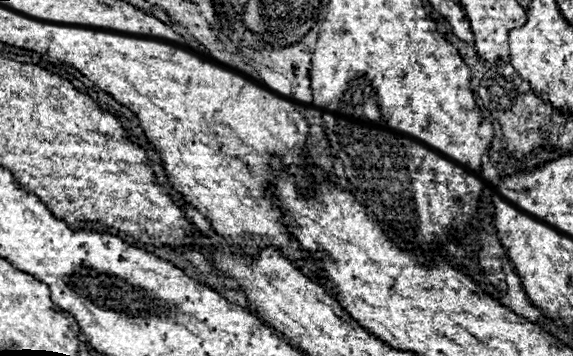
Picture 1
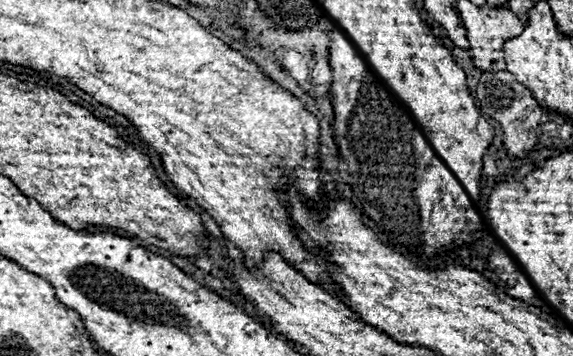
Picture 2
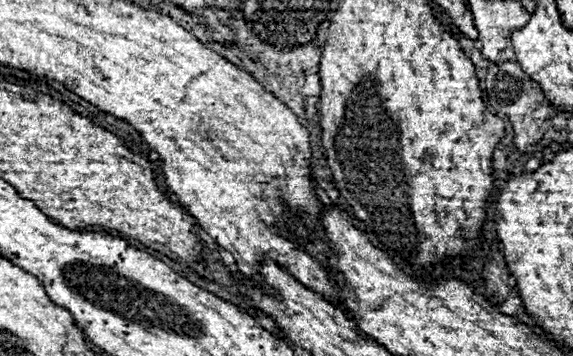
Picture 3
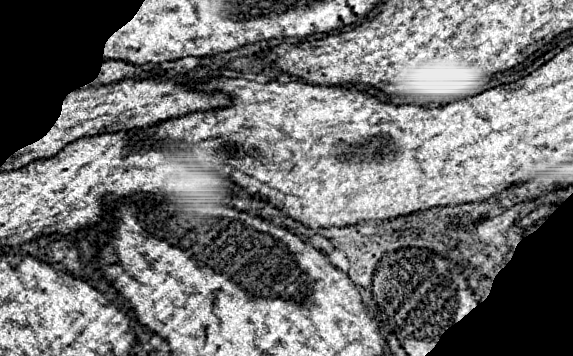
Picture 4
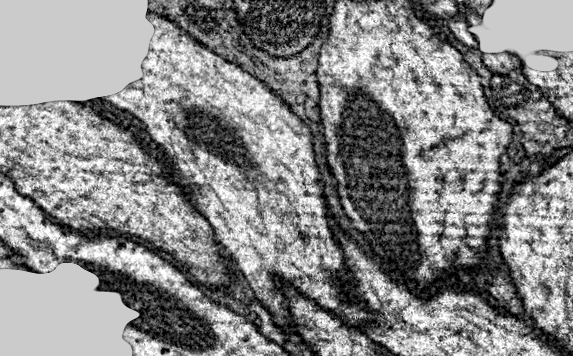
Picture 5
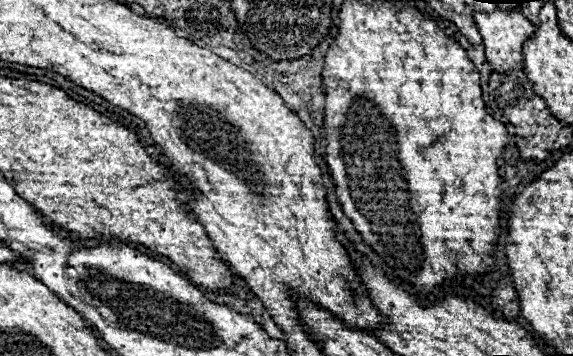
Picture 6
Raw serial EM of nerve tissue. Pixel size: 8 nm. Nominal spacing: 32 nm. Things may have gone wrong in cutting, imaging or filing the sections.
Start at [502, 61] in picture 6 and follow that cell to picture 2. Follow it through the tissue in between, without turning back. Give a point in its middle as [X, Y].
[482, 23]

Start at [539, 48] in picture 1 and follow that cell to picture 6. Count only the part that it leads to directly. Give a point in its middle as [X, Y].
[572, 76]

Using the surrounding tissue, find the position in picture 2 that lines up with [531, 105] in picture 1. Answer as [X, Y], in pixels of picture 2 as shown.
[528, 104]

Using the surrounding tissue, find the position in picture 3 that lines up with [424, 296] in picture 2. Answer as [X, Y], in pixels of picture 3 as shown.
[417, 307]

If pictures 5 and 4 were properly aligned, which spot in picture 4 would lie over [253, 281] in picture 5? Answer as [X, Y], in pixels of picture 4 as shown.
[233, 83]

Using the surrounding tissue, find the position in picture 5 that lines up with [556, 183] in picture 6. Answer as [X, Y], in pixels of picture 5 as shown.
[558, 182]

